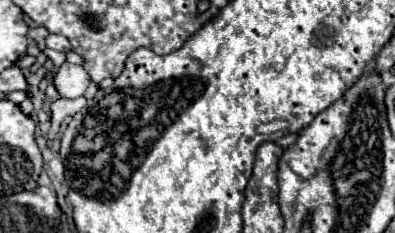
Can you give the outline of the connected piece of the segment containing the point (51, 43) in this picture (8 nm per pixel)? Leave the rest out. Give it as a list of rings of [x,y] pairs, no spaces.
[[[50,34],[46,38],[46,46],[52,48],[52,50],[58,50],[58,52],[68,52],[72,46],[68,42],[68,38],[64,38],[62,34]]]

